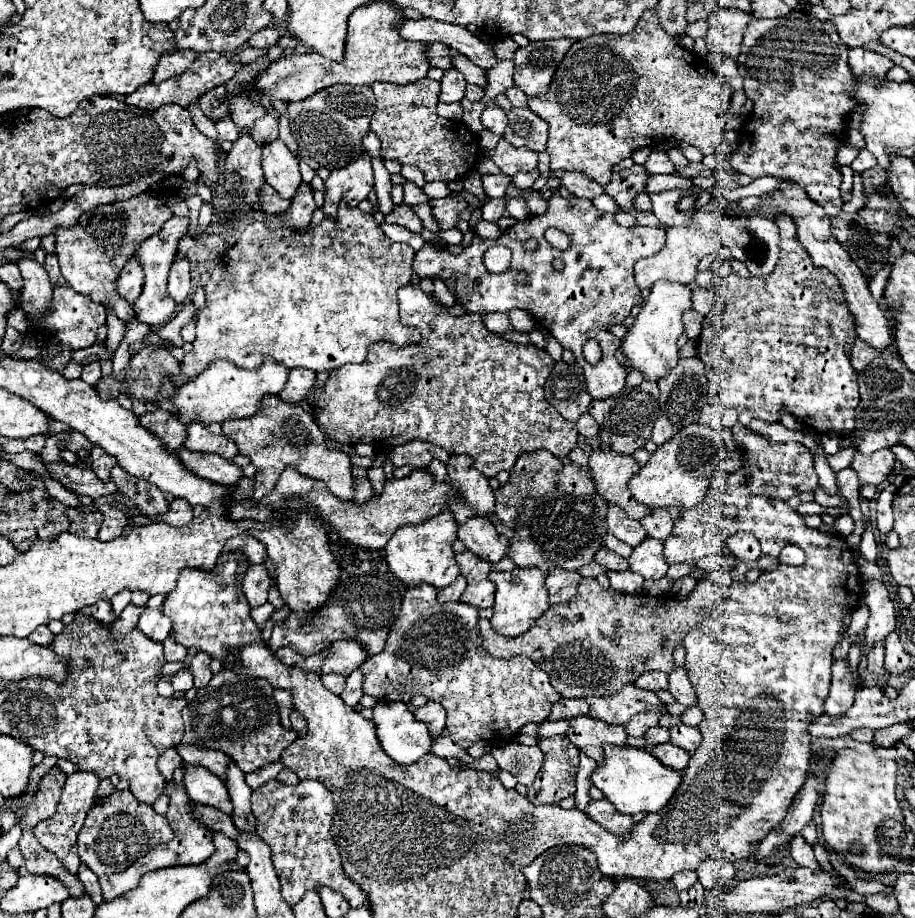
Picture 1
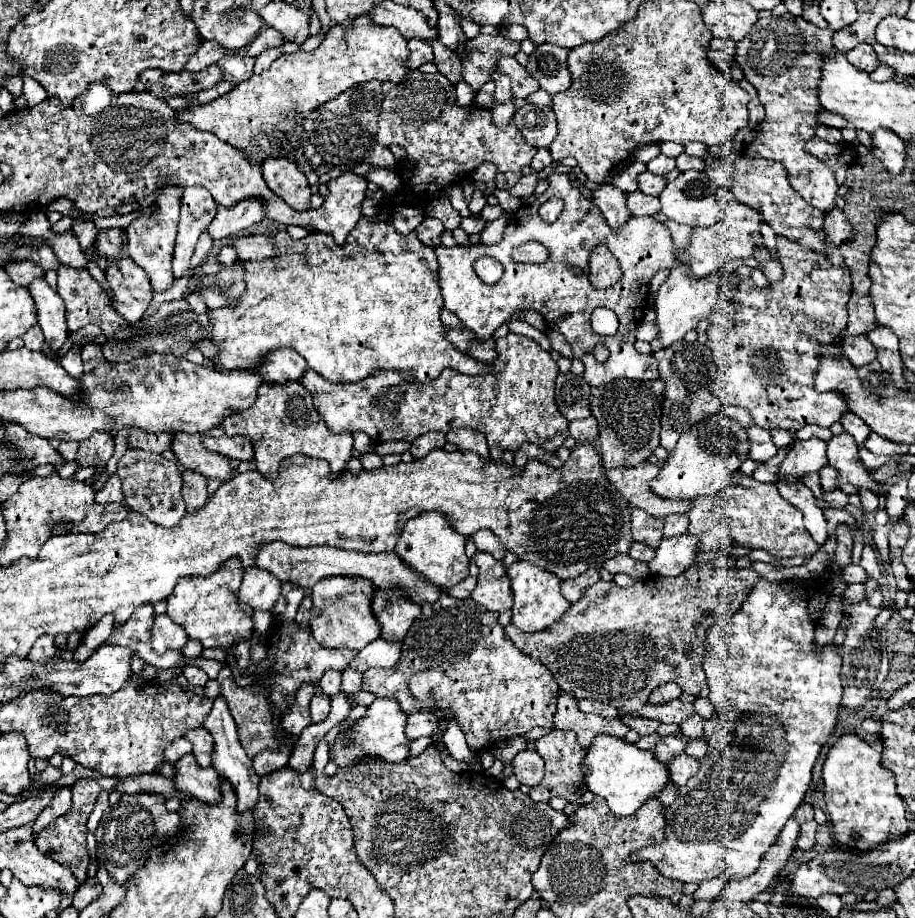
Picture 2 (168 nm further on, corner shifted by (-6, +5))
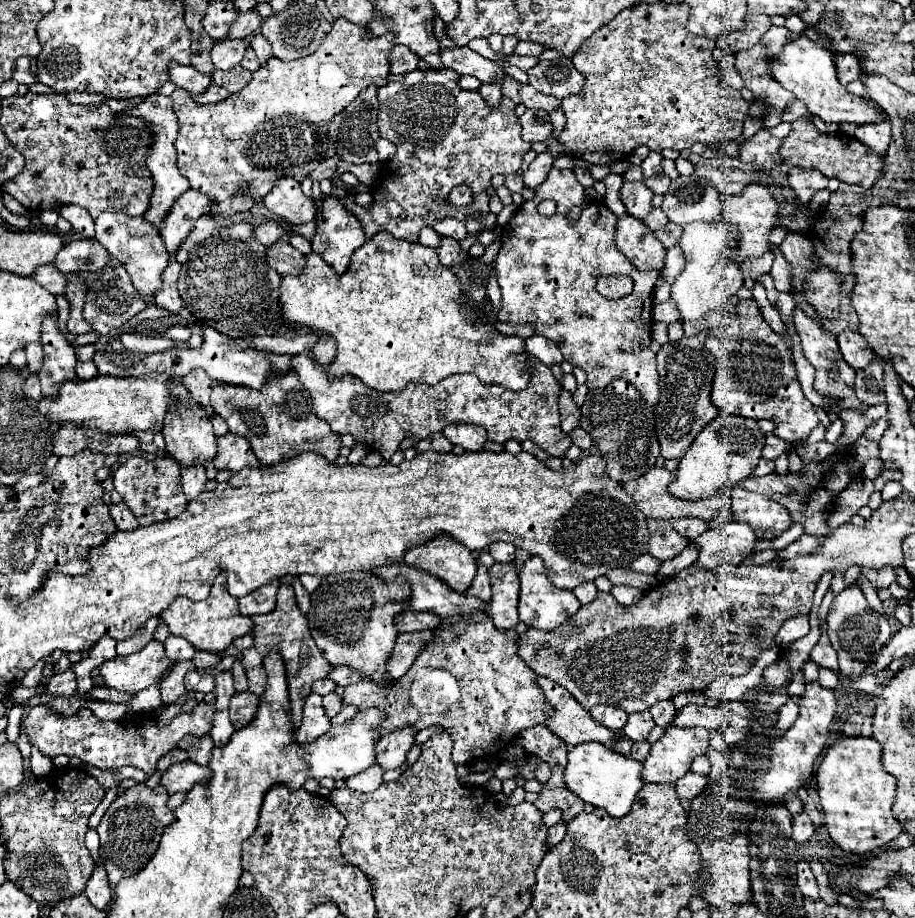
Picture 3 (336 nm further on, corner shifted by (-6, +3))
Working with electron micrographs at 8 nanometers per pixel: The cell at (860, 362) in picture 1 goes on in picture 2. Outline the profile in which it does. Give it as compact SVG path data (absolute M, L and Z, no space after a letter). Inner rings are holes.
M865 335L863 337L845 337L841 341L841 349L843 349L843 355L855 367L867 365L867 363L871 363L877 357L877 351L875 351L873 343Z

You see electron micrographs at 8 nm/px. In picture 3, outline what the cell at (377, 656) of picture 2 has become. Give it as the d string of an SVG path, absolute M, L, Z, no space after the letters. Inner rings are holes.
M417 631L417 633L399 633L391 659L387 661L387 677L399 679L403 677L411 663L415 661L419 649L433 637L431 631Z

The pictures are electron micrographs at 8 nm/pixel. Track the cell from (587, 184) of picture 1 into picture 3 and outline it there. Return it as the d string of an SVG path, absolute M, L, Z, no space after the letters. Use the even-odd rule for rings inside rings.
M631 213L617 217L615 245L639 269L663 269L665 247L651 233L651 229L645 227L643 219L633 217Z

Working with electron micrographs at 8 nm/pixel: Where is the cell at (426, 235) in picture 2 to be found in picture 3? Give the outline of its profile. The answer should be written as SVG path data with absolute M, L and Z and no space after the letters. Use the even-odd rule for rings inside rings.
M439 237L437 253L439 253L439 261L441 261L441 265L445 265L445 267L457 265L457 263L461 263L461 261L467 257L467 253L461 251L459 243L453 241L453 239L449 239L449 237Z

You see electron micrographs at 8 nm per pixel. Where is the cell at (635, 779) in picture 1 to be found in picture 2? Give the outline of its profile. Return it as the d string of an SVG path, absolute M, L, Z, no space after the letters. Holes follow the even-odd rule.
M597 735L593 739L583 759L583 771L587 789L593 795L603 797L617 817L635 813L641 807L641 803L645 803L645 799L657 797L663 791L663 787L669 785L669 773L665 765L657 763L651 751L643 751L623 739L609 735Z

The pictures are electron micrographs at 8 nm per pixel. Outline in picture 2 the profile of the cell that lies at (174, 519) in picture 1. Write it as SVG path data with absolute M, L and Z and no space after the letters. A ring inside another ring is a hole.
M183 471L183 499L187 503L187 513L199 511L207 501L207 479L201 473Z

